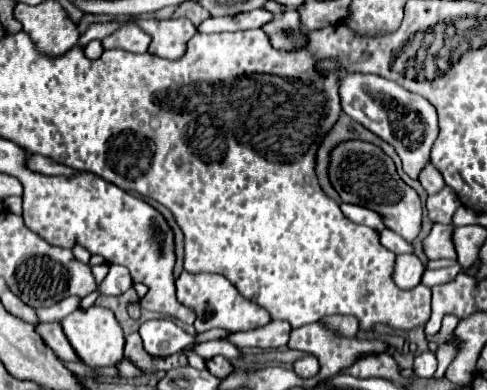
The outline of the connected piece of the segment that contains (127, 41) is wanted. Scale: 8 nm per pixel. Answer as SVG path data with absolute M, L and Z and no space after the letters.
M128 24L120 28L116 34L102 40L104 48L122 48L128 52L146 52L150 44L150 38L146 32L142 32L136 24Z

